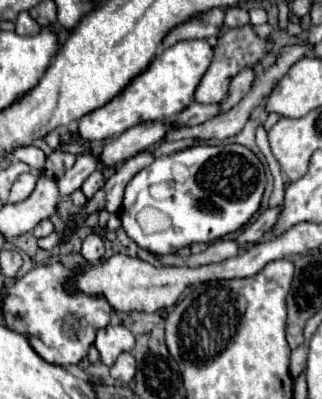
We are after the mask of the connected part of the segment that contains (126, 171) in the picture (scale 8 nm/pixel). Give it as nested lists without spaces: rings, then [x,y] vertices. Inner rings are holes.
[[[154,149],[142,151],[138,155],[134,155],[132,159],[128,159],[120,169],[116,169],[116,173],[106,181],[106,185],[84,205],[84,213],[90,215],[98,209],[106,209],[110,213],[116,213],[122,207],[122,199],[124,199],[124,189],[128,185],[128,181],[142,171],[146,165],[150,165],[154,161]]]

